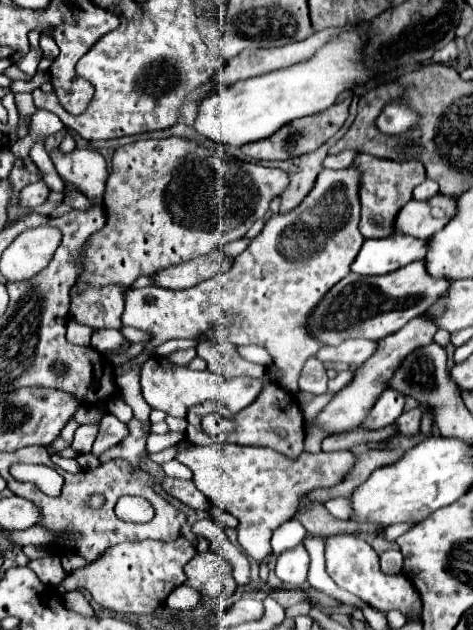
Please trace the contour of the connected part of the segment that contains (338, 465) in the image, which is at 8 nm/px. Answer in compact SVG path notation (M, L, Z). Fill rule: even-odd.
M211 444L211 446L191 446L183 452L179 452L177 456L179 462L187 464L193 470L193 484L197 486L197 490L201 494L205 494L205 498L221 508L227 510L229 514L233 514L237 518L237 538L239 544L243 546L245 554L257 562L261 562L263 558L267 558L271 554L271 534L275 532L275 528L279 528L283 522L287 522L291 518L291 514L295 512L295 504L297 500L315 490L315 488L323 488L323 486L333 486L335 482L339 482L339 478L343 478L343 474L347 474L347 468L353 466L355 456L349 450L339 450L339 452L301 452L297 458L287 458L285 454L273 450L273 448L263 448L263 446L239 446L239 444Z

